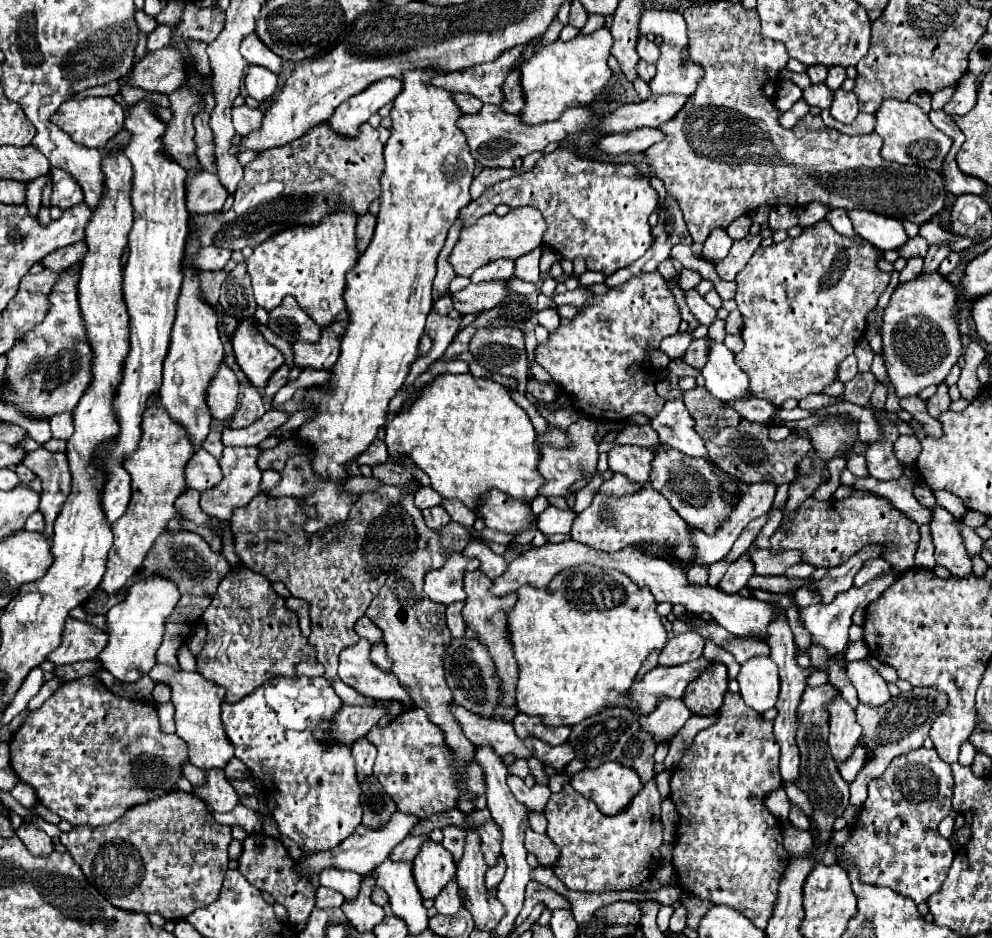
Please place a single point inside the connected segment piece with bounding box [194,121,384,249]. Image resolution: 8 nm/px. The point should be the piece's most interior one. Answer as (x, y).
(299, 183)

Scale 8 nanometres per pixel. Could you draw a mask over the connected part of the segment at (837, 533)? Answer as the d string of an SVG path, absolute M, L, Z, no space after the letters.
M854 491L848 499L842 501L816 501L814 497L806 499L798 509L796 519L792 521L792 527L788 531L788 537L782 541L782 547L804 551L804 563L812 563L816 567L836 567L846 563L868 543L888 543L890 549L886 549L882 557L894 567L896 573L902 573L914 567L918 541L918 523L898 511L886 497L870 491Z

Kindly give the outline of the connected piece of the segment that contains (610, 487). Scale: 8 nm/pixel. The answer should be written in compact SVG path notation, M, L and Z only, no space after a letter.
M614 473L614 477L610 481L604 481L602 487L598 489L600 495L610 495L610 497L624 497L624 495L632 495L640 489L640 485L630 483L624 475Z

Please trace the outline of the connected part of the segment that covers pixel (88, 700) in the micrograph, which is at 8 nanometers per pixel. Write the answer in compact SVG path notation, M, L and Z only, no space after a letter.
M88 675L88 677L80 677L74 681L64 683L40 709L32 711L28 715L28 719L24 721L24 725L12 735L10 739L10 765L16 771L18 779L28 783L30 787L34 787L36 797L40 799L40 803L60 815L64 821L72 823L74 827L80 825L90 825L90 827L104 827L112 821L116 821L118 817L122 817L130 807L136 807L140 803L148 803L154 801L158 797L164 797L168 793L174 791L176 783L182 779L182 765L188 761L188 745L178 737L178 735L168 735L160 729L158 723L158 715L156 715L156 705L152 701L144 701L144 699L128 699L128 697L120 697L116 693L112 693L96 675Z

